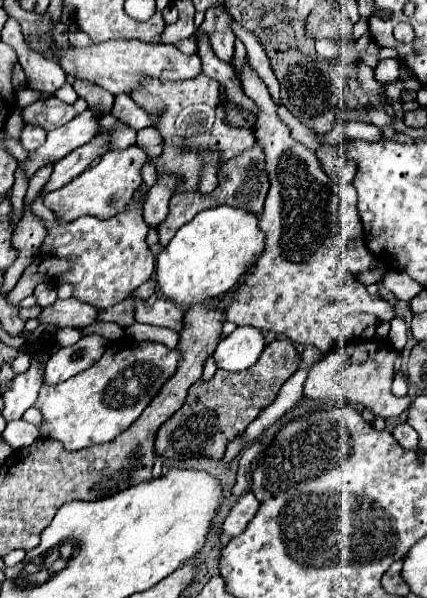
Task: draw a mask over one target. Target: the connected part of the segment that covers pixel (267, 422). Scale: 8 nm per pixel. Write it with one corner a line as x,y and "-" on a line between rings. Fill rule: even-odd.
299,368
279,390
275,402
271,406
267,406
261,416
257,420
253,420
245,434
243,434
243,442
251,444
257,436
261,436
271,424
275,424
287,410
291,410
301,398
303,398
303,384
307,380
307,372
309,368

